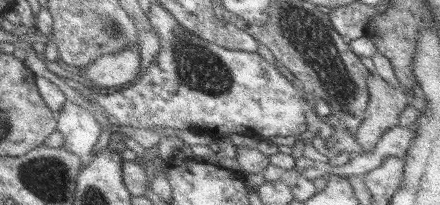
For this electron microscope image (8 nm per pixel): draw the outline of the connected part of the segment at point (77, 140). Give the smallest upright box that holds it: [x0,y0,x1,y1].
[56,101,100,159]

